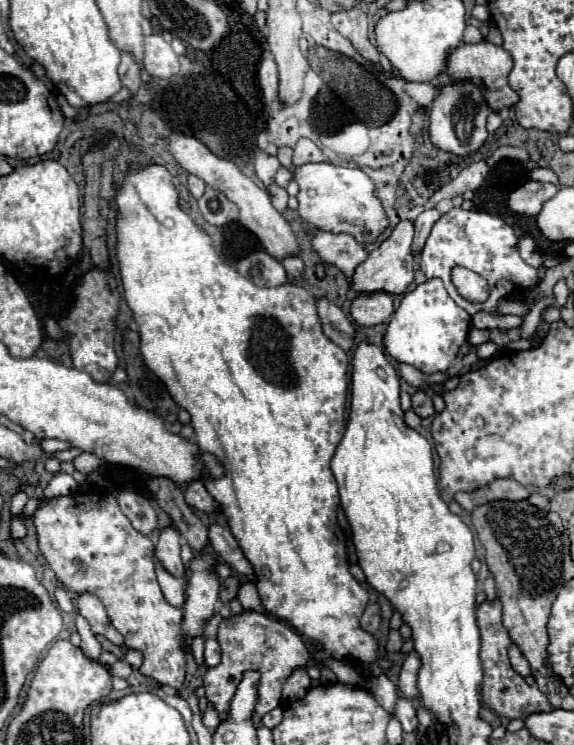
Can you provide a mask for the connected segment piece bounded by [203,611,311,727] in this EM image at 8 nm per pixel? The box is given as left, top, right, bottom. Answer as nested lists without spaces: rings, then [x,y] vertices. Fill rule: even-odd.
[[[243,611],[239,615],[231,615],[229,619],[223,619],[219,625],[217,641],[221,645],[221,663],[217,667],[209,667],[203,677],[207,701],[213,703],[213,707],[219,713],[219,719],[225,721],[227,713],[229,713],[231,697],[235,695],[235,689],[237,689],[239,681],[243,679],[243,673],[247,669],[255,669],[255,671],[259,671],[261,677],[259,677],[259,685],[257,685],[259,701],[255,705],[253,725],[259,727],[263,715],[281,705],[281,687],[287,681],[287,677],[297,669],[305,669],[311,655],[309,655],[305,643],[301,641],[301,637],[295,635],[285,623],[269,619],[267,615],[263,615],[259,611]]]

